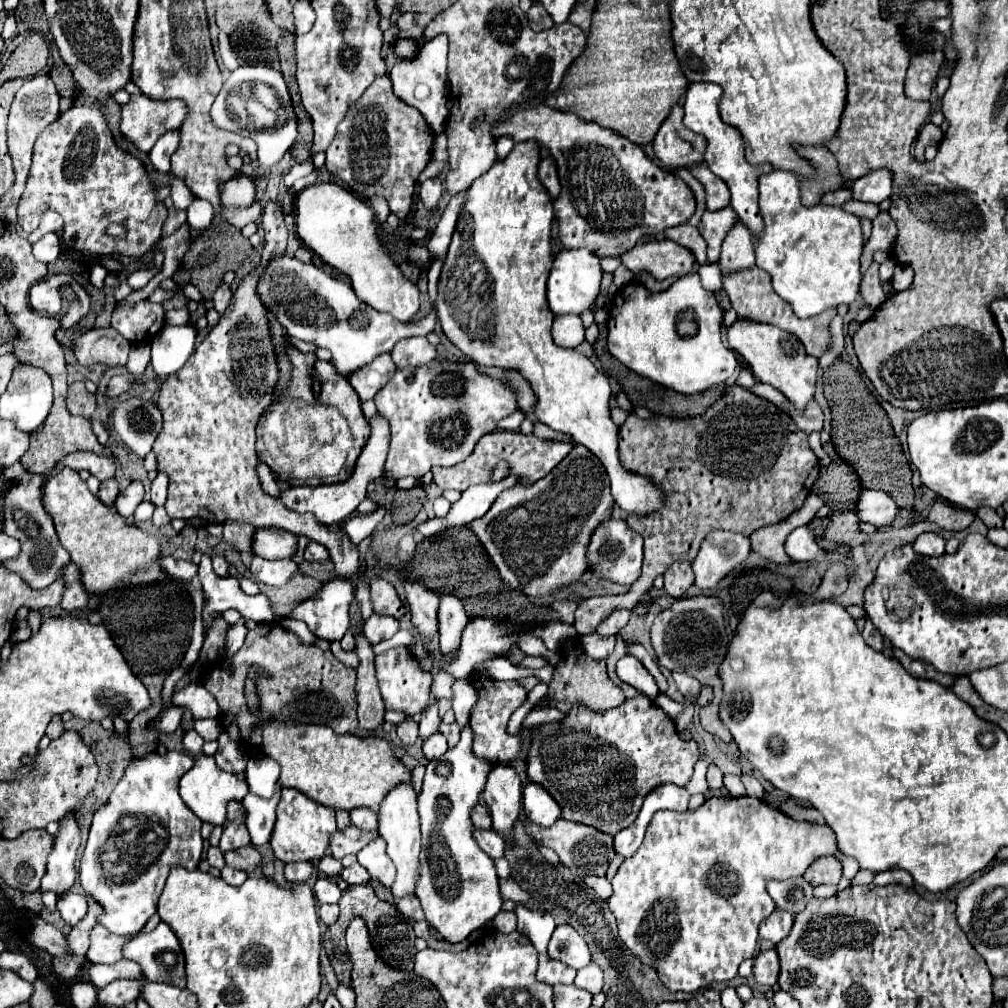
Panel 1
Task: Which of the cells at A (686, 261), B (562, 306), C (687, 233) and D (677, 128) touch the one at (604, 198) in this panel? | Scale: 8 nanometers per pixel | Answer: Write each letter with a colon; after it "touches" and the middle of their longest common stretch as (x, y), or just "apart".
A: touches (639, 243)
B: touches (584, 248)
C: touches (672, 227)
D: touches (663, 167)

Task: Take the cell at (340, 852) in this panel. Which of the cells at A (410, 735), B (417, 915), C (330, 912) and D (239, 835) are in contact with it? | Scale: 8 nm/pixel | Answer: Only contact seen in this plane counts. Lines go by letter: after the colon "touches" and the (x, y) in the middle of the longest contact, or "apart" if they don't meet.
A: apart
B: apart
C: apart
D: apart

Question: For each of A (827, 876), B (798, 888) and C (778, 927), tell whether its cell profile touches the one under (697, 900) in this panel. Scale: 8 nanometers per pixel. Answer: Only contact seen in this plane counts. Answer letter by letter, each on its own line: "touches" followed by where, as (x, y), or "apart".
A: touches (825, 856)
B: touches (777, 879)
C: touches (762, 922)

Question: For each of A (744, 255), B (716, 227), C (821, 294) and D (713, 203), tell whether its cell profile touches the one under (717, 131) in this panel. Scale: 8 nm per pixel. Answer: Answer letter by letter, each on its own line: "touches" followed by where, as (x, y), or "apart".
A: touches (748, 229)
B: touches (734, 212)
C: touches (758, 204)
D: touches (721, 179)

